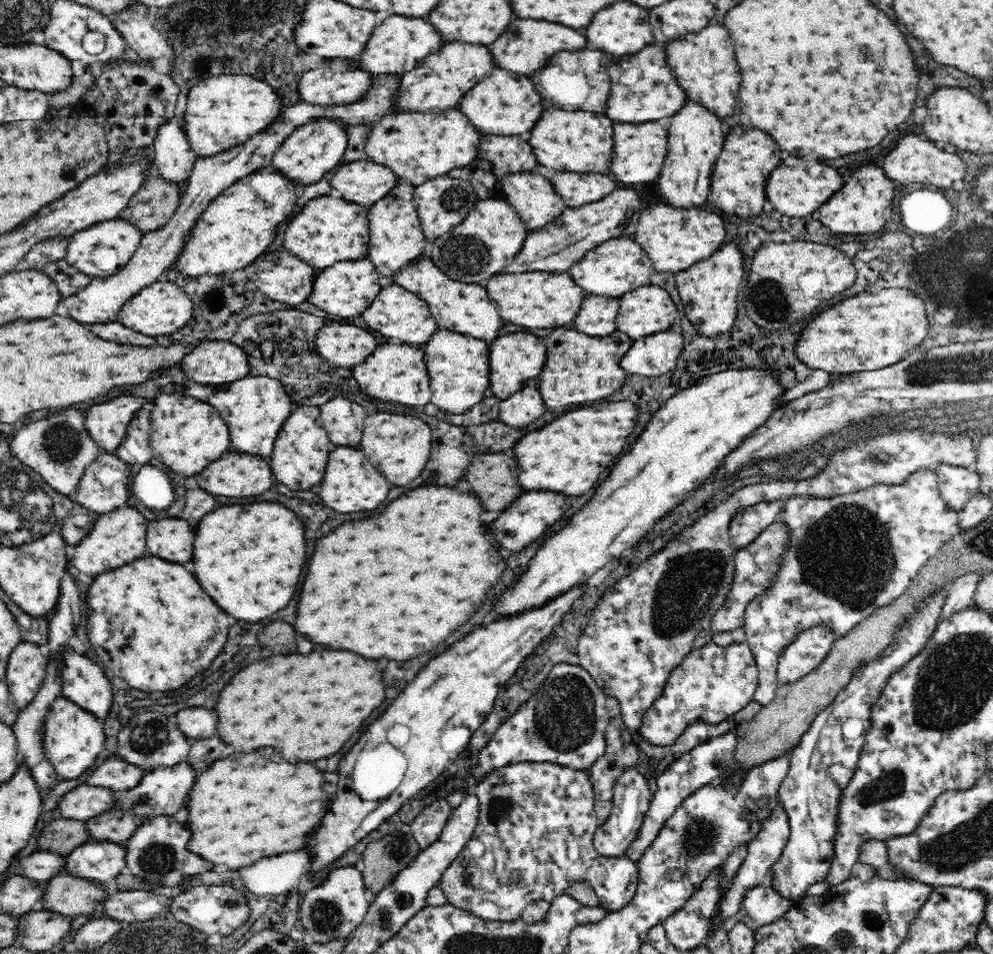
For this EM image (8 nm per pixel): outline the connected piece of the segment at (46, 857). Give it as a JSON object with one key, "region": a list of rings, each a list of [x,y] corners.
{"region":[[[36,852],[20,858],[18,874],[32,881],[45,882],[63,873],[65,857],[54,852]]]}

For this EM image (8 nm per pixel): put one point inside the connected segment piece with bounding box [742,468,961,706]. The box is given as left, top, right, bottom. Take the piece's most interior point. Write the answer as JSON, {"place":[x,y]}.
{"place":[845,557]}

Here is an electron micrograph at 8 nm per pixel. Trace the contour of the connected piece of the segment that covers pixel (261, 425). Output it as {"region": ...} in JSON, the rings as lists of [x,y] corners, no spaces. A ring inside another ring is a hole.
{"region":[[[174,366],[174,370],[170,370],[166,374],[174,376],[176,384],[182,382],[182,386],[185,387],[184,394],[196,397],[198,400],[204,400],[204,402],[212,404],[220,412],[220,416],[228,424],[230,442],[232,442],[234,450],[248,452],[248,454],[258,454],[258,456],[268,456],[272,452],[276,436],[278,436],[284,420],[292,412],[290,398],[286,396],[286,392],[282,388],[283,384],[280,384],[279,380],[269,376],[247,376],[221,386],[210,386],[193,383],[191,380],[184,380],[184,376],[180,376],[178,366]],[[216,388],[222,390],[222,392],[216,392]]]}

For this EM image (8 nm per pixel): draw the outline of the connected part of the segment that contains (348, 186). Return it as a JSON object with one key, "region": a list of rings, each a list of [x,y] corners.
{"region":[[[368,160],[339,165],[330,180],[333,190],[338,190],[335,194],[344,200],[370,206],[397,185],[398,180],[391,168]]]}

